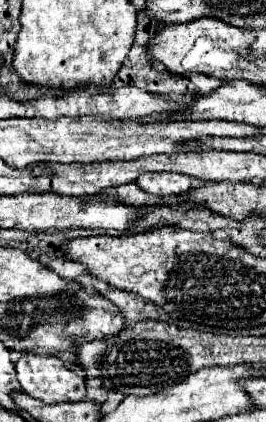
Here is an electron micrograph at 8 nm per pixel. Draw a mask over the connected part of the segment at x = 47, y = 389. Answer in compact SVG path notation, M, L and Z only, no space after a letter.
M26 353L16 361L22 391L44 403L82 401L86 395L86 379L68 369L62 359Z

